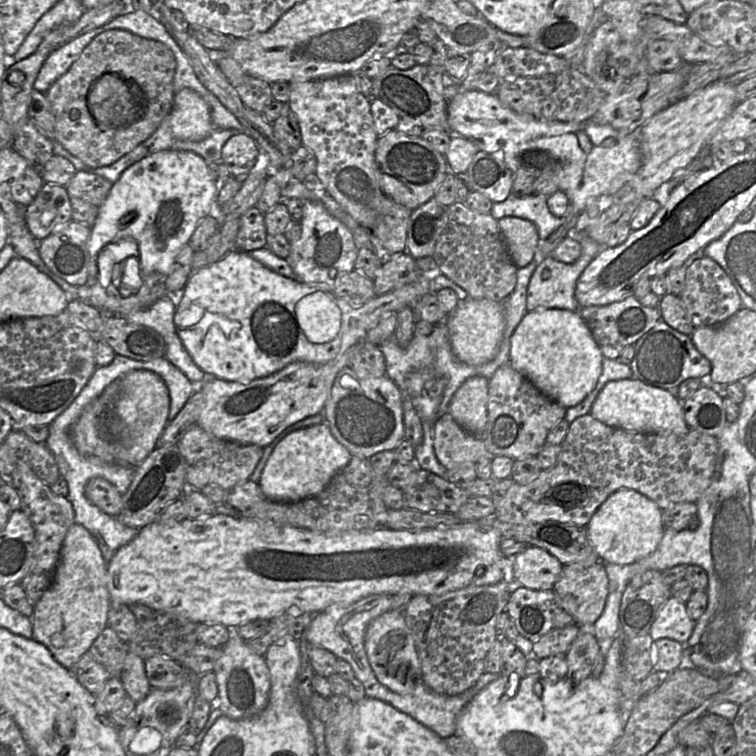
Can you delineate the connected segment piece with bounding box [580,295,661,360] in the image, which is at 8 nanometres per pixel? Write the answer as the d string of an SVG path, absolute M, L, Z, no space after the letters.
M634 295L609 305L580 308L580 315L603 356L612 360L617 360L626 346L633 345L661 319L659 307L643 306Z

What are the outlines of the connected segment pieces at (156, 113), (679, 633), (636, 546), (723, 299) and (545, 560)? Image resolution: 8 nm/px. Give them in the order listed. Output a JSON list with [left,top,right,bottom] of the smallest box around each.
[[45,29,176,168],[648,596,694,643],[586,488,665,565],[680,256,742,328],[513,546,563,590]]

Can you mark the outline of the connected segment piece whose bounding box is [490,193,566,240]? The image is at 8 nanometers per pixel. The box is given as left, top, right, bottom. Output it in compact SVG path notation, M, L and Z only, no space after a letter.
M510 193L504 201L493 203L490 214L496 220L506 216L529 220L536 226L539 238L544 240L566 222L566 217L557 217L550 212L547 197L536 193L517 197Z

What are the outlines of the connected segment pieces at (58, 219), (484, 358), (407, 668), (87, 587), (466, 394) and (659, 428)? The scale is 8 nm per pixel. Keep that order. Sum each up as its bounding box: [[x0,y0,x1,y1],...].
[[23,182,72,242],[445,299,506,365],[365,610,421,694],[32,523,108,669],[448,375,489,436],[590,378,690,436]]

